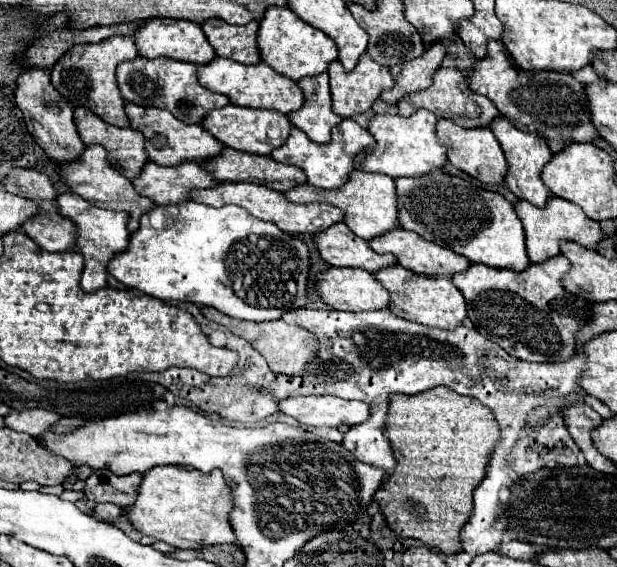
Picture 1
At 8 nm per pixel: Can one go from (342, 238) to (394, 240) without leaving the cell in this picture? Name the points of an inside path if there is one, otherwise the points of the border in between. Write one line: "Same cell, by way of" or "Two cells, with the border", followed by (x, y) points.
Two cells, with the border (369, 241), (370, 248), (372, 248), (374, 252), (377, 252), (378, 254), (393, 254), (397, 263)

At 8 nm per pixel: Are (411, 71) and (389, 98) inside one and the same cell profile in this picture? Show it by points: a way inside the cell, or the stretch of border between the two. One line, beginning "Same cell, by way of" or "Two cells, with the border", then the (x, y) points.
Same cell, by way of (404, 86)

